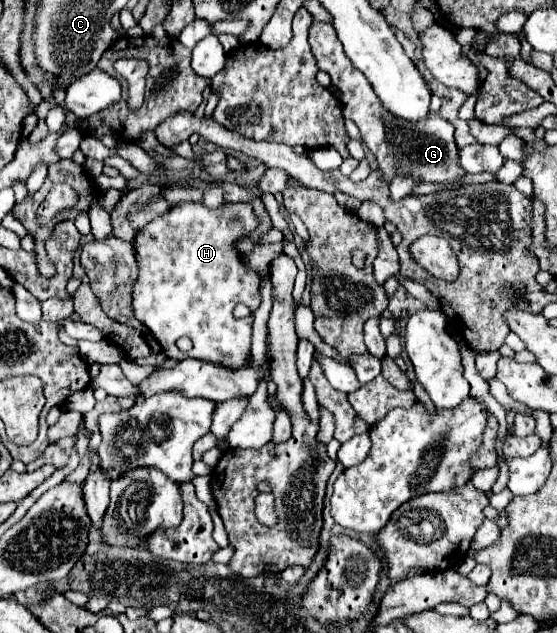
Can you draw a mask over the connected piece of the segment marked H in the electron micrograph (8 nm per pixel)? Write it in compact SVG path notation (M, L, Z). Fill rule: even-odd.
M179 203L169 209L165 215L153 219L135 239L139 279L133 293L133 311L135 317L153 333L159 341L163 353L171 359L201 359L225 369L241 369L249 361L251 353L251 333L253 333L253 315L245 319L235 319L233 309L239 303L245 303L255 311L261 303L259 297L259 275L243 265L233 243L249 235L257 227L257 217L251 211L251 205L235 203L219 209L207 209L203 203ZM179 337L189 337L193 349L181 353L175 345Z

